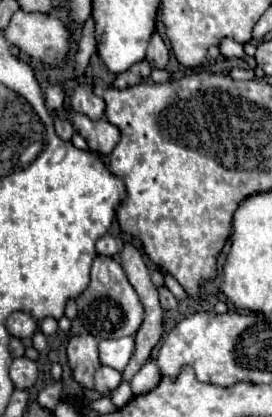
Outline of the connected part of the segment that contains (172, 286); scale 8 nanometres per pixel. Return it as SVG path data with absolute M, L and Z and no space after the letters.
M162 272L164 274L164 280L166 280L166 288L178 298L178 300L188 300L188 294L186 294L186 290L172 278L172 276L168 276L166 272Z

